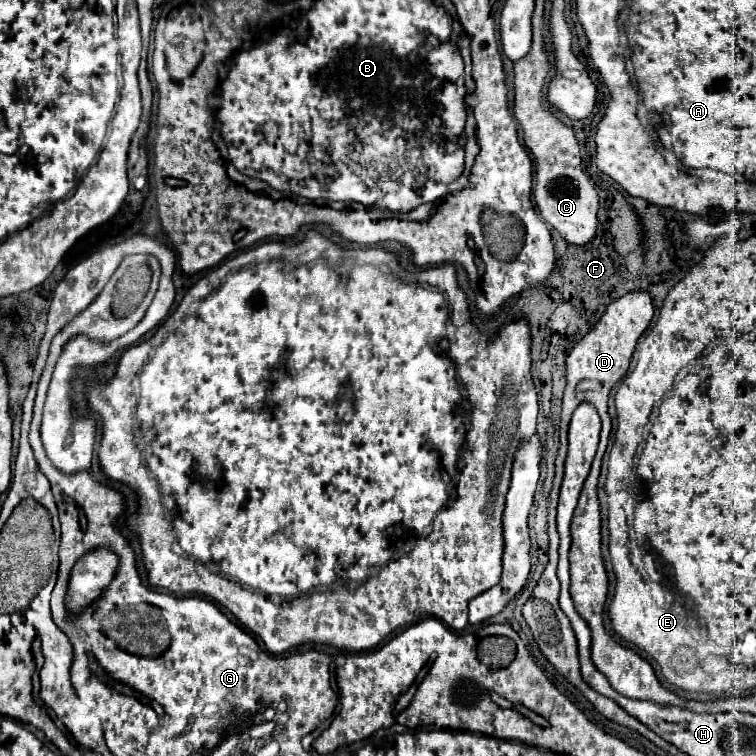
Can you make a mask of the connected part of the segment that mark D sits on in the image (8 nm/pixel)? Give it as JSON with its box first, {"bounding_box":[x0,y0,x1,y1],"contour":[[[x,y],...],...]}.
{"bounding_box":[560,292,654,512],"contour":[[[630,292],[618,300],[614,300],[608,310],[604,312],[604,316],[600,318],[600,322],[592,328],[590,334],[586,334],[568,354],[568,362],[566,362],[566,390],[564,390],[564,398],[562,398],[562,422],[560,428],[566,428],[566,418],[576,410],[578,404],[588,402],[592,404],[602,420],[602,432],[600,432],[600,446],[598,446],[598,454],[596,460],[592,464],[592,470],[588,474],[588,480],[584,482],[584,500],[578,500],[580,508],[576,508],[576,512],[588,512],[588,504],[592,504],[592,500],[596,500],[596,488],[598,488],[598,476],[600,476],[600,464],[602,464],[602,456],[608,444],[608,434],[612,428],[610,416],[608,416],[608,394],[612,390],[612,386],[624,378],[624,374],[628,372],[628,364],[632,358],[632,352],[636,348],[638,338],[644,334],[644,330],[650,326],[654,318],[654,304],[648,292]]]}

